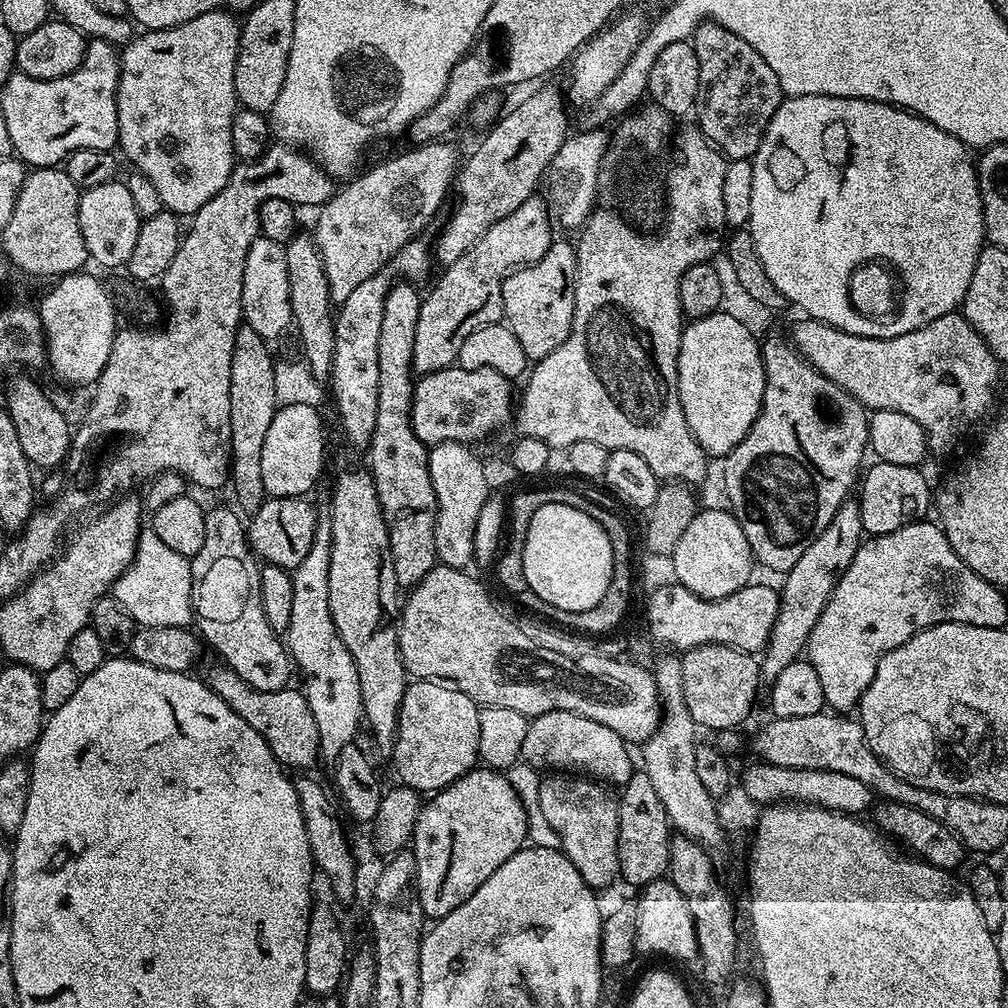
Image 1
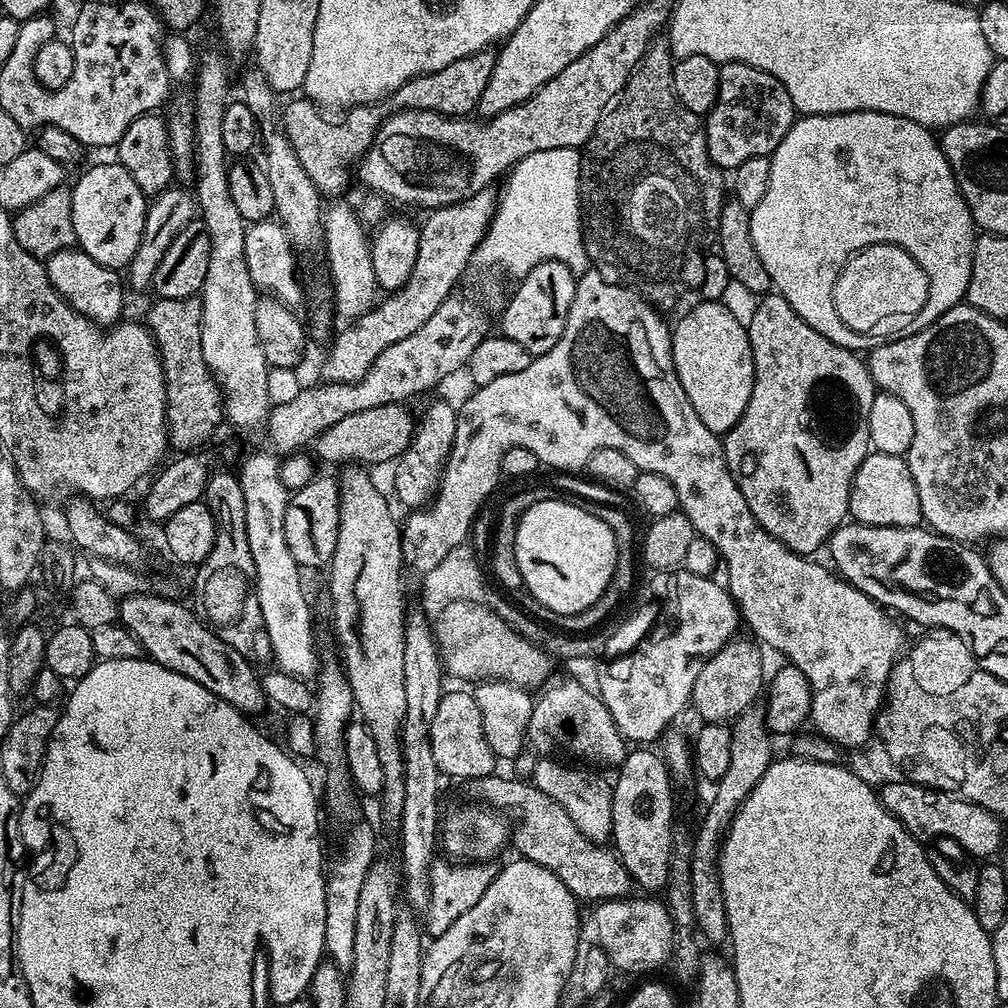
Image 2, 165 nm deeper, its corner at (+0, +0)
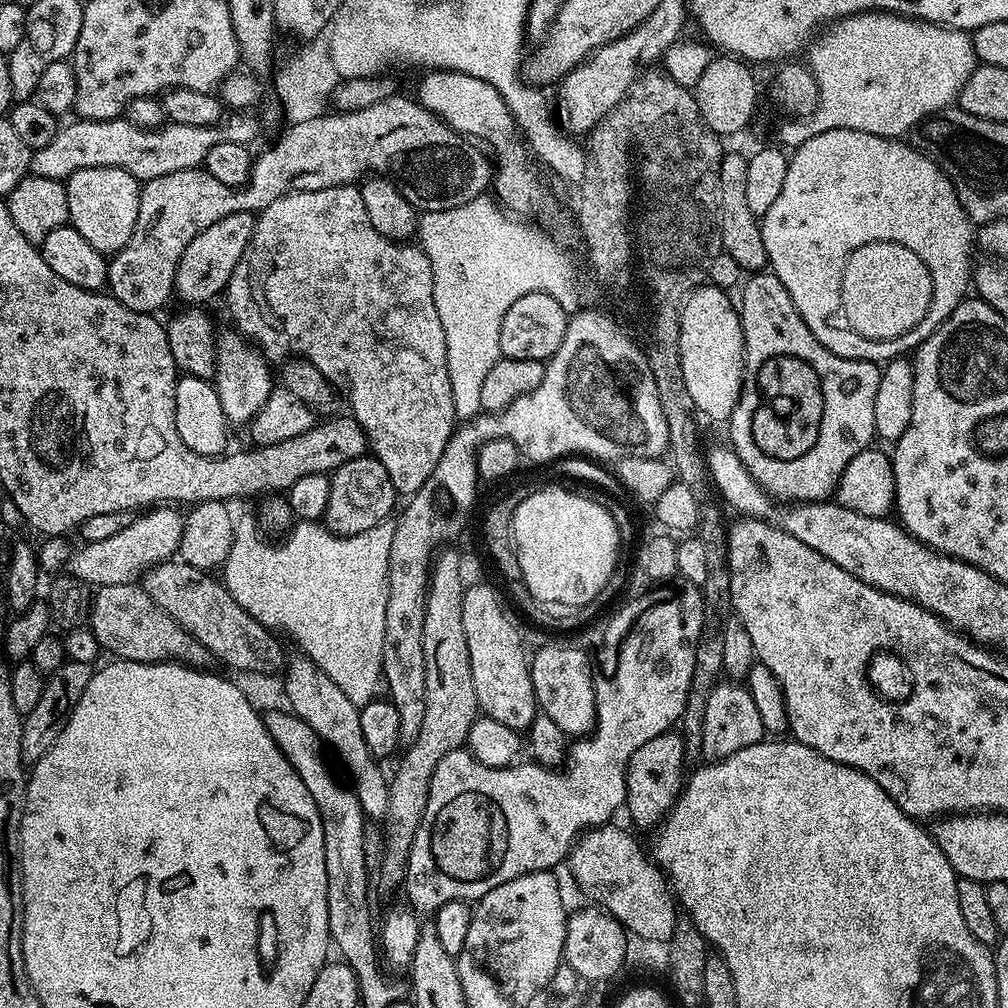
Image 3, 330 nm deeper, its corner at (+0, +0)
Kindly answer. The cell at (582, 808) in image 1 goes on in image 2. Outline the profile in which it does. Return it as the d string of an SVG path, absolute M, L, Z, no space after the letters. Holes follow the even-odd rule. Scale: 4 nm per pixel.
M556 758L537 759L534 770L530 777L530 783L542 794L547 794L549 798L554 798L566 814L574 821L574 826L586 834L586 838L597 842L604 842L612 834L612 784L604 776L599 776L599 771L593 770L588 766L576 766L571 768Z

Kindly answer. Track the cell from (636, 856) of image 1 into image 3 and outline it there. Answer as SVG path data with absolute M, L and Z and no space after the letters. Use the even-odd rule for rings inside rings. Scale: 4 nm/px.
M669 730L642 742L628 759L626 770L626 813L640 828L655 829L668 815L686 783L684 738L679 731Z

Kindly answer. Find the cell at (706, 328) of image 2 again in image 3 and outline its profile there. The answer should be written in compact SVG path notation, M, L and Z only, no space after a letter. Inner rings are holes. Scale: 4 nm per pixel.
M705 282L684 301L680 309L680 357L682 378L686 378L686 390L694 398L694 406L701 417L727 422L740 401L744 385L744 335L737 305L727 291Z

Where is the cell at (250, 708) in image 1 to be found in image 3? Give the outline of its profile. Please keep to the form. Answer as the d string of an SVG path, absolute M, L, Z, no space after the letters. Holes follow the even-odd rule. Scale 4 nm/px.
M139 583L102 585L95 589L92 607L86 621L94 638L105 653L113 652L113 657L133 660L143 664L175 662L190 668L208 670L213 667L214 658L202 642L198 642L166 610L162 610L146 594Z

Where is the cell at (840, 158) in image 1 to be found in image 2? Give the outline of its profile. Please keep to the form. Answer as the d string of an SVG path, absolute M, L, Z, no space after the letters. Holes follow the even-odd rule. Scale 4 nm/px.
M843 112L842 114L830 114L829 116L800 116L795 124L790 126L786 138L778 142L778 146L772 151L770 157L770 186L766 186L766 198L758 202L758 206L750 209L750 238L754 238L754 250L758 250L758 258L762 258L762 266L766 266L766 274L770 274L772 287L806 322L813 330L818 330L822 338L830 338L843 348L849 348L857 354L876 347L878 340L875 335L866 332L855 332L838 318L838 310L834 310L834 286L838 282L838 274L844 269L844 263L860 252L863 248L869 248L871 244L893 244L906 254L910 254L922 266L922 270L928 279L928 297L926 306L918 310L914 318L916 328L930 326L946 310L950 310L955 304L961 303L968 295L970 286L970 270L972 269L972 248L976 245L978 229L972 222L972 215L966 206L966 198L958 190L958 182L950 170L950 162L946 162L944 151L940 149L940 141L929 129L922 127L918 122L910 122L910 118L898 118L894 114L882 114L881 112Z

